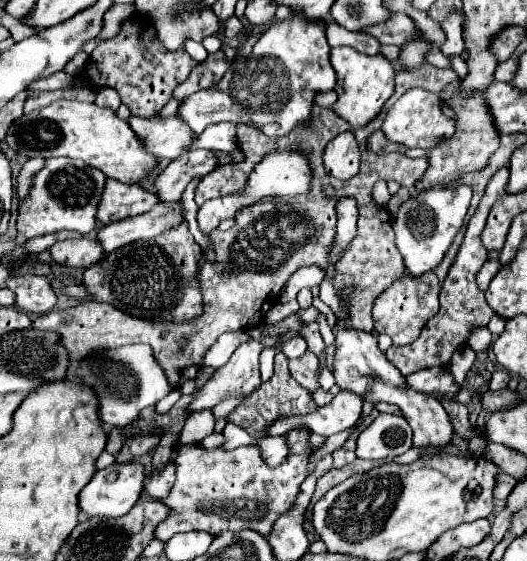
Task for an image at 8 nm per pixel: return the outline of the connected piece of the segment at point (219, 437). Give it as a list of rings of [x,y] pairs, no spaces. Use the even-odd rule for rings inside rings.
[[[212,433],[212,435],[208,435],[202,443],[200,443],[200,447],[204,447],[204,449],[208,449],[208,451],[214,451],[214,449],[220,449],[224,445],[224,435],[222,433]]]

